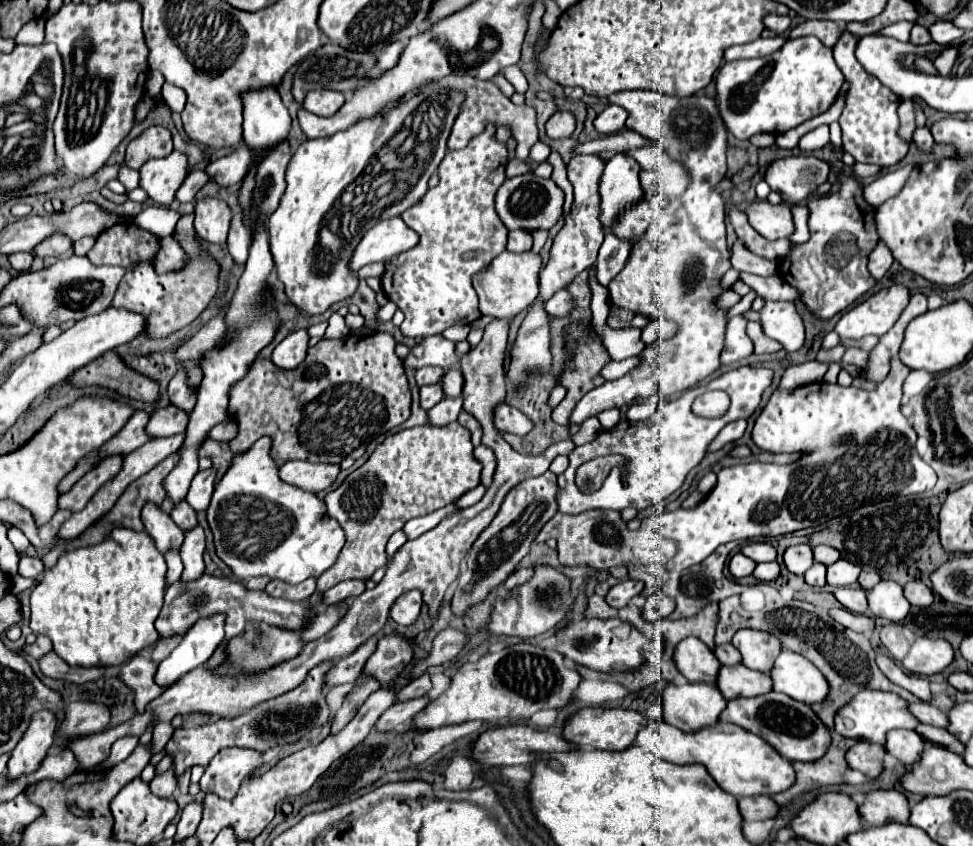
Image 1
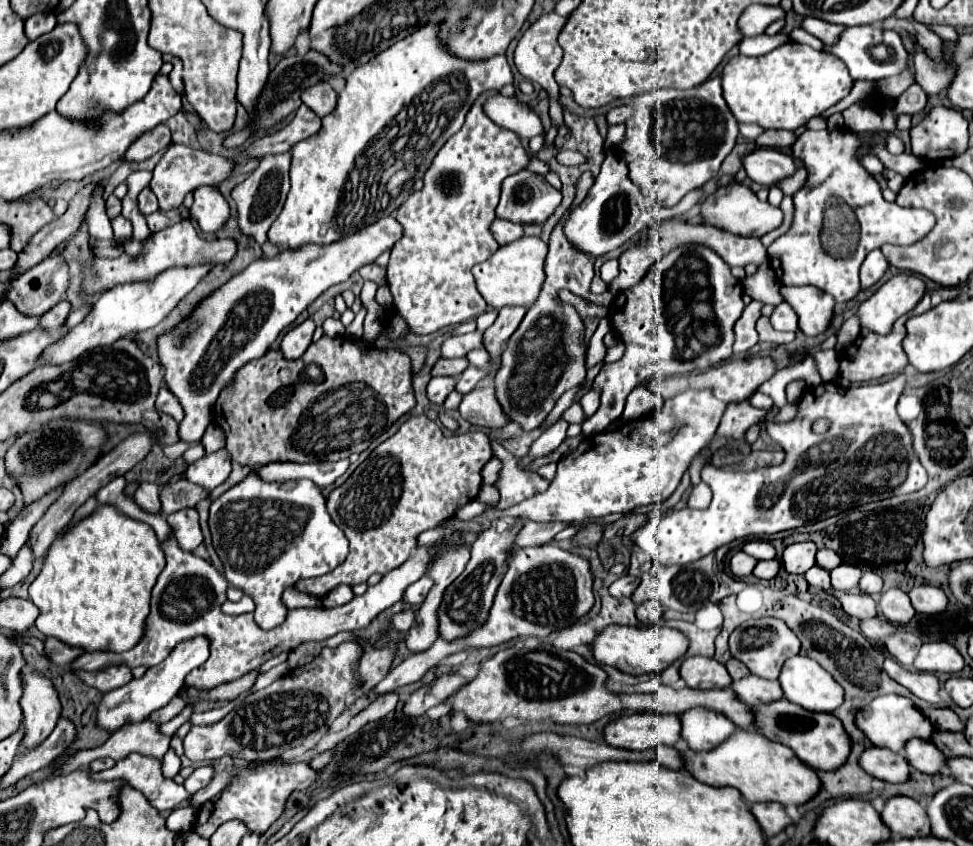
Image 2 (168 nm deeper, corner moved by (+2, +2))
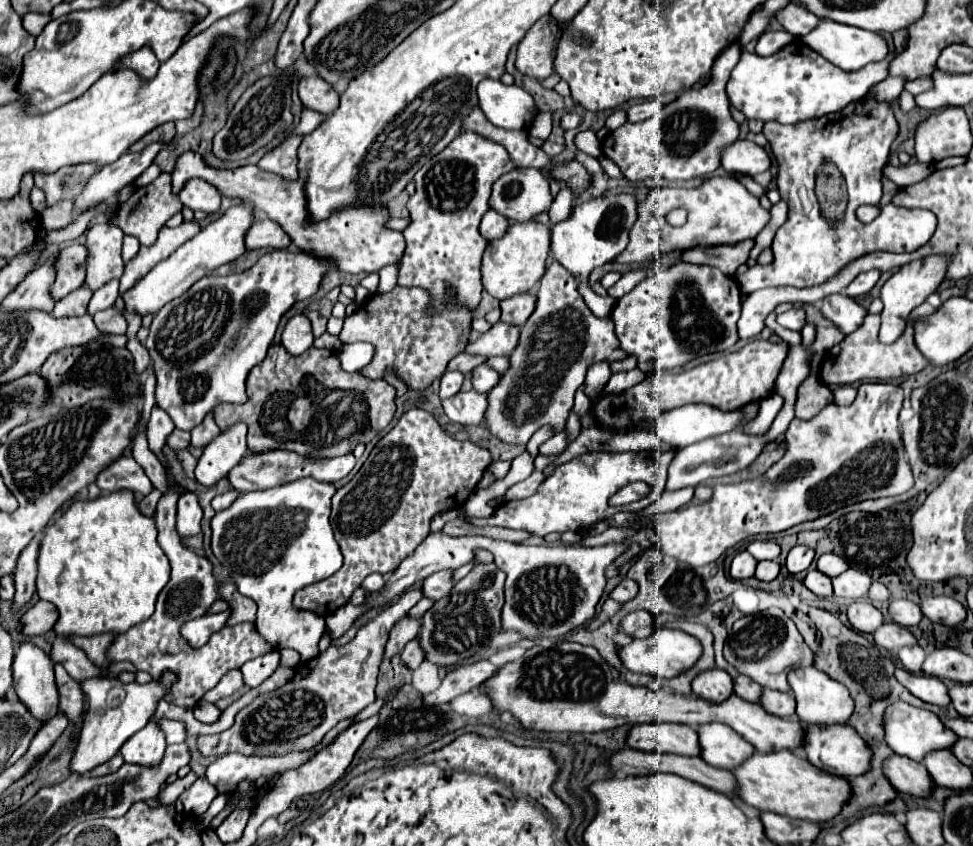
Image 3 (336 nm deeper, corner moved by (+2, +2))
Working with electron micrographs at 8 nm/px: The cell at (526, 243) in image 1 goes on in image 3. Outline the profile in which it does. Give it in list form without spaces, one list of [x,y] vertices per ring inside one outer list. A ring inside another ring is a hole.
[[[489,210],[487,216],[481,220],[479,230],[481,230],[481,234],[483,234],[487,240],[499,240],[499,238],[505,236],[505,232],[507,232],[509,226],[511,226],[511,224],[509,224],[509,220],[507,220],[505,216],[501,216],[501,214],[495,212],[495,210]]]

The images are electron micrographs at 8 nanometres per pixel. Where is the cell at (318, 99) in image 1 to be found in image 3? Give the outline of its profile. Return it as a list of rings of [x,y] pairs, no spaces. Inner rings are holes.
[[[321,76],[313,78],[301,78],[299,82],[299,98],[305,108],[311,108],[323,116],[329,116],[337,104],[339,104],[339,94],[331,84],[325,84]]]

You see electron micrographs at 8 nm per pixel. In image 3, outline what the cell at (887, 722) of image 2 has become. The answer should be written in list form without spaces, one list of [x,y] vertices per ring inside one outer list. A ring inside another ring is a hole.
[[[907,702],[889,704],[889,708],[883,714],[883,730],[885,730],[885,742],[895,754],[907,756],[917,762],[921,762],[923,756],[931,750],[951,748],[953,740],[957,740],[957,736],[953,732],[949,732],[933,712],[923,710],[923,708],[915,708]]]

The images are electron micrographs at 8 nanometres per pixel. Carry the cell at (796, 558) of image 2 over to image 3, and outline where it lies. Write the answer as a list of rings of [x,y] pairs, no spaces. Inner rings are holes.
[[[795,546],[795,548],[789,550],[789,554],[787,554],[787,564],[785,564],[785,566],[787,566],[787,570],[789,570],[791,574],[799,574],[799,572],[803,572],[803,570],[807,570],[807,568],[811,566],[813,556],[815,556],[813,548]]]

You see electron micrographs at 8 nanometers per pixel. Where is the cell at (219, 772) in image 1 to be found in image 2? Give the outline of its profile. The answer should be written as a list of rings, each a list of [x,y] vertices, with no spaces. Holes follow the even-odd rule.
[[[201,766],[201,768],[195,768],[189,778],[185,778],[183,786],[185,786],[187,792],[195,794],[199,788],[207,786],[211,778],[213,778],[213,768],[211,768],[211,766]]]

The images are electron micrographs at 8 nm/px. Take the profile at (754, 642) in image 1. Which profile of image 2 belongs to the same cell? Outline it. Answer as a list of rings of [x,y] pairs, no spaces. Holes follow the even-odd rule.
[[[777,618],[745,622],[737,630],[733,630],[733,634],[729,638],[731,656],[741,660],[751,670],[751,674],[767,678],[767,680],[777,680],[781,674],[783,662],[789,656],[795,656],[799,652],[799,648],[801,648],[799,638],[793,634],[793,630],[783,620],[777,620]]]

